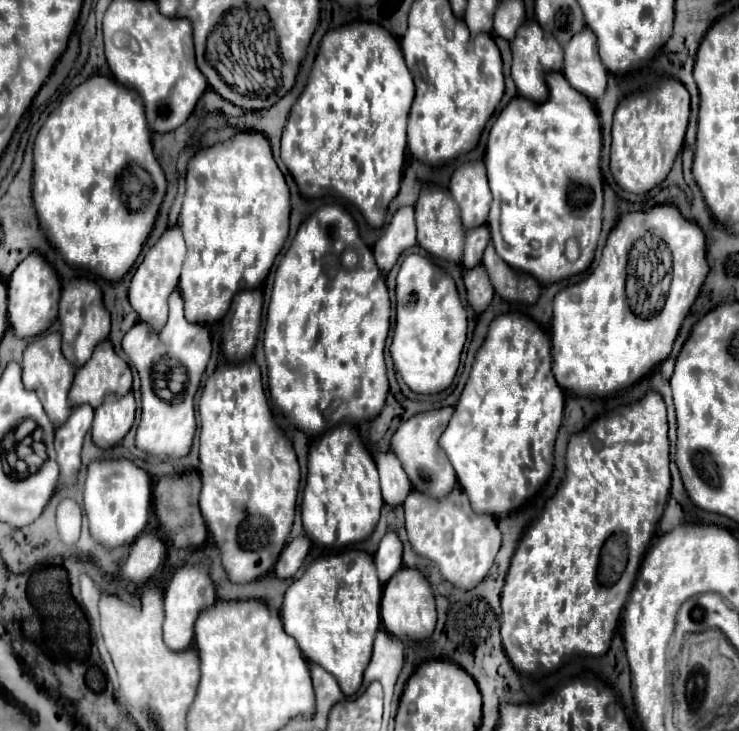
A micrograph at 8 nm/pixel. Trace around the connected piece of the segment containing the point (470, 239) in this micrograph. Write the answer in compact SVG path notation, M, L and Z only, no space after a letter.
M479 226L479 228L473 228L473 230L467 232L465 254L463 254L463 262L461 262L465 270L475 268L477 264L481 264L483 250L489 244L489 240L491 240L491 234L489 234L487 226Z

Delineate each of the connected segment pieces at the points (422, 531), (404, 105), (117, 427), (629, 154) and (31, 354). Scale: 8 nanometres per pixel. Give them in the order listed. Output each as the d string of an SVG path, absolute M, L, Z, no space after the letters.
M455 486L443 500L433 500L421 492L411 492L403 504L405 528L415 554L435 562L441 576L455 588L475 588L493 566L495 554L501 548L501 532L497 522L489 514L477 514L471 510L467 494L461 486Z
M353 22L353 24L347 24L347 26L341 26L341 28L335 28L335 30L329 30L323 40L321 40L321 46L319 46L319 54L315 58L315 64L313 64L313 70L311 70L311 76L309 76L309 82L303 90L303 94L299 96L299 100L295 102L295 106L291 108L291 114L289 114L289 120L285 124L285 130L283 130L283 138L281 138L281 160L285 162L287 170L291 172L291 176L295 178L297 186L299 186L299 192L301 196L307 196L307 198L319 198L321 196L321 190L333 190L341 196L345 196L349 202L353 202L361 214L365 216L367 224L371 228L381 228L383 222L385 222L385 214L387 214L387 208L389 208L389 202L397 196L399 192L399 184L401 184L401 176L403 176L403 166L405 166L405 146L407 146L407 116L409 116L409 108L411 108L411 102L413 102L413 78L405 66L405 60L401 56L401 48L399 48L399 42L385 30L381 28L379 24L373 24L373 22Z
M129 392L127 396L109 394L105 402L95 410L93 420L93 442L99 448L113 448L119 444L135 422L135 398Z
M663 78L655 90L633 98L627 96L619 102L611 132L611 174L625 192L645 194L667 178L683 148L687 118L689 92L673 78Z
M59 332L39 336L23 352L23 384L25 384L27 390L37 392L37 396L39 396L43 408L45 408L45 414L49 416L49 420L53 422L55 428L65 424L65 420L69 418L71 404L69 404L67 394L69 394L69 388L71 388L73 376L75 376L75 368L61 354L61 336L59 336Z

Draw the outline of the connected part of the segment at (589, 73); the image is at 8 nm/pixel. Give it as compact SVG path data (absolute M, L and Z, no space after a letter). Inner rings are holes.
M589 28L581 30L565 46L563 76L577 92L587 96L591 102L597 102L603 98L609 74L601 64L601 58L597 52L597 38Z

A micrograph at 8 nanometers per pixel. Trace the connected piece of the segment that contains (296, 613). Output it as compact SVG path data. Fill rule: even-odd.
M345 549L335 556L317 558L285 592L281 608L285 632L297 640L299 650L309 662L321 664L337 678L347 696L359 690L363 672L371 660L373 640L381 626L379 600L381 582L375 562L363 550Z

